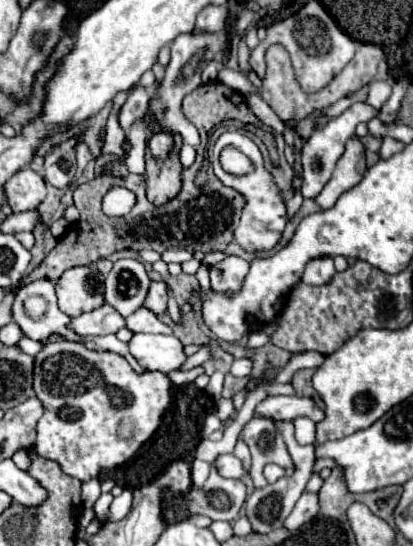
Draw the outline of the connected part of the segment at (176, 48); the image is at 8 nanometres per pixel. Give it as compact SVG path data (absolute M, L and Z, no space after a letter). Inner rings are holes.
M192 31L192 33L176 37L174 43L170 45L172 57L170 57L170 65L166 69L164 83L158 89L158 95L154 97L154 101L150 101L150 107L148 107L148 113L152 113L152 117L156 115L160 127L164 127L164 131L182 135L184 143L188 143L192 147L200 145L200 133L192 123L188 123L184 119L184 115L180 115L180 103L188 93L192 93L202 83L202 75L200 75L202 67L216 59L216 55L224 49L226 39L228 39L226 33L210 33L210 31L202 31L202 33Z

